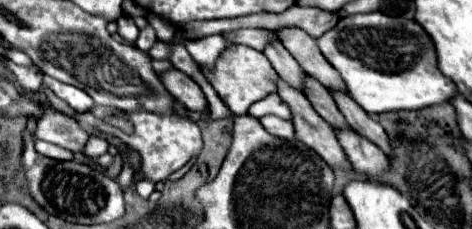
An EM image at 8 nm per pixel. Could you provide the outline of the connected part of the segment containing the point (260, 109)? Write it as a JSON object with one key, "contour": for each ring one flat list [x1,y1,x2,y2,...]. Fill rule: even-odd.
{"contour":[[272,93,272,95,260,99,258,103,250,105,248,113,250,113,252,117,256,117,256,119,260,119,260,117,264,117,264,115,276,115,276,117,282,117,282,119,286,119,286,121,292,121,292,111,290,111,288,103,284,103,284,101,280,99,278,93]]}

